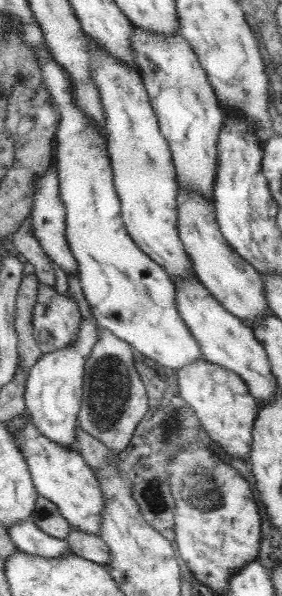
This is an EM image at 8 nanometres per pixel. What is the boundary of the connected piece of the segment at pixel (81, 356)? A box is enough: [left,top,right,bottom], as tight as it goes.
[23,319,99,447]

